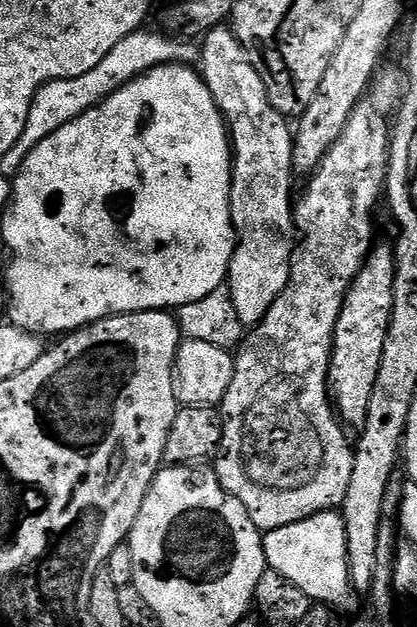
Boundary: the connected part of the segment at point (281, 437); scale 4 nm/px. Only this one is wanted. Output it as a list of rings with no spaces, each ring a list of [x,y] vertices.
[[[374,83],[371,91],[358,102],[339,142],[331,146],[317,171],[308,177],[306,184],[309,185],[295,204],[299,239],[293,252],[289,281],[283,294],[275,298],[275,306],[267,310],[263,322],[244,337],[235,356],[231,390],[227,390],[219,405],[225,417],[225,429],[215,460],[217,477],[226,492],[247,506],[251,522],[262,533],[306,520],[320,512],[340,509],[347,498],[347,488],[351,486],[355,448],[345,437],[346,429],[335,419],[329,394],[329,357],[333,355],[333,331],[345,293],[353,285],[375,243],[373,211],[383,200],[391,117],[395,112],[393,99],[396,101],[398,96],[399,88],[397,92],[395,85]]]

